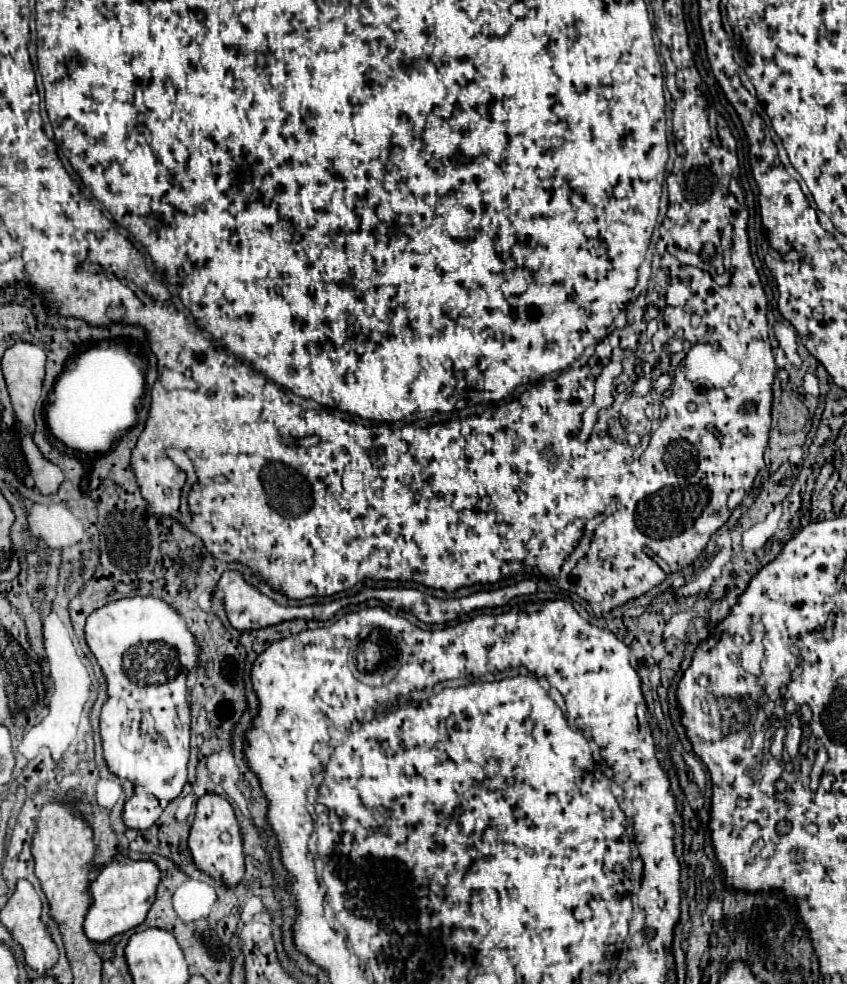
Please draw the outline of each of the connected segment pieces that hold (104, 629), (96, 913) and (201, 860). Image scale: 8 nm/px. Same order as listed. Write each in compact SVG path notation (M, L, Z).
M153 596L123 598L95 610L87 618L85 640L99 660L109 684L109 698L101 710L103 756L115 776L127 778L135 784L133 796L123 808L123 820L127 826L143 830L159 820L161 812L173 798L181 794L187 782L191 706L185 680L191 670L199 668L201 650L177 608Z
M115 856L111 864L103 866L99 876L91 884L93 906L85 918L85 934L89 940L105 942L115 934L137 928L145 922L149 908L155 902L157 886L161 882L161 870L151 860L131 860L129 856Z
M205 794L197 800L197 812L193 820L193 828L189 834L189 850L193 854L193 862L199 870L209 874L215 880L221 880L227 886L235 886L241 882L245 874L245 852L243 852L243 836L239 828L239 820L233 812L229 800L221 794Z

